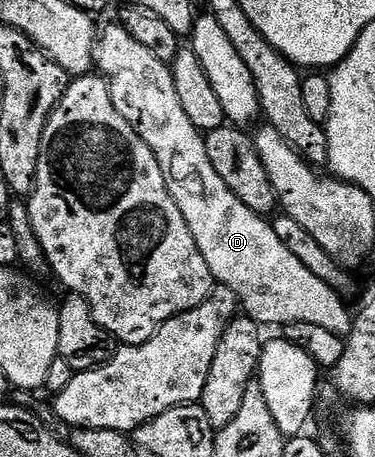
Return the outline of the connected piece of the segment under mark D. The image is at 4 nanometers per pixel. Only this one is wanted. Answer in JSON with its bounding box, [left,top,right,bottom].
[94,25,353,337]

